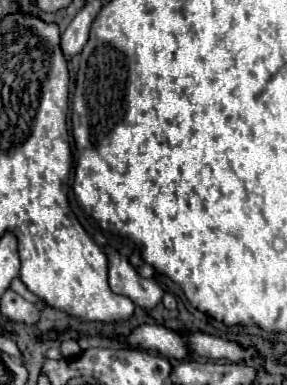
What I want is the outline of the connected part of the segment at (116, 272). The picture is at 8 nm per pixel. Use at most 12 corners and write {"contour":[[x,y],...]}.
{"contour":[[106,247],[110,289],[140,309],[152,309],[164,291],[144,279],[126,257]]}

